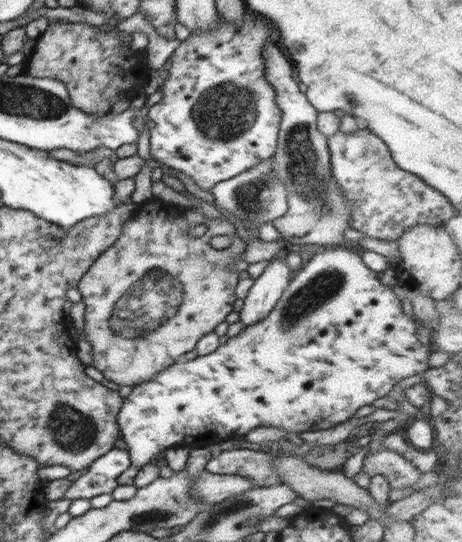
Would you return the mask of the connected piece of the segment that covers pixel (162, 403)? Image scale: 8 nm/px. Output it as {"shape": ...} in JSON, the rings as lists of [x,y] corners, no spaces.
{"shape":[[[344,246],[326,248],[322,253],[313,255],[306,263],[303,261],[301,269],[292,273],[289,285],[263,322],[245,328],[237,337],[233,337],[212,353],[198,356],[188,363],[175,363],[163,369],[152,381],[137,385],[132,394],[123,399],[117,423],[120,437],[127,444],[130,466],[141,470],[145,465],[154,463],[167,448],[187,444],[202,435],[224,441],[233,439],[238,434],[243,437],[255,427],[281,427],[297,434],[315,429],[329,429],[329,425],[339,424],[352,417],[363,405],[371,405],[373,401],[387,396],[397,382],[429,369],[428,358],[431,351],[418,341],[416,325],[415,318],[405,316],[402,302],[392,287],[383,285],[375,272],[365,266],[359,254],[349,251]]]}

